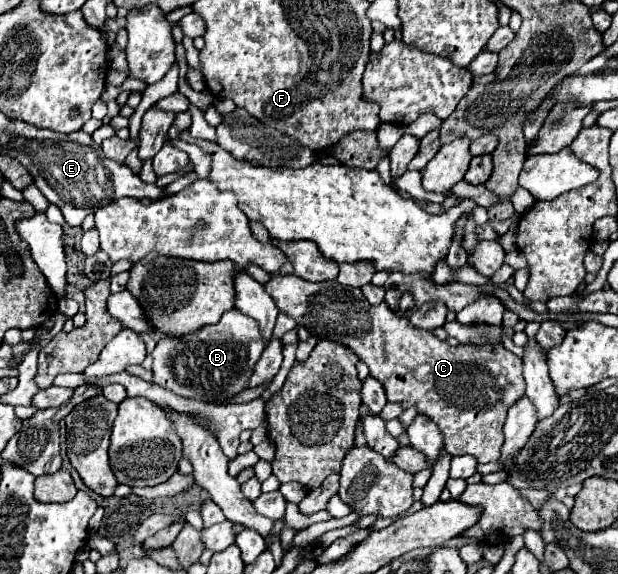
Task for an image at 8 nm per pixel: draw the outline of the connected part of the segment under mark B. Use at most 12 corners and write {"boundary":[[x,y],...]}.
{"boundary":[[233,308],[189,338],[161,338],[153,380],[223,402],[245,388],[265,346]]}

